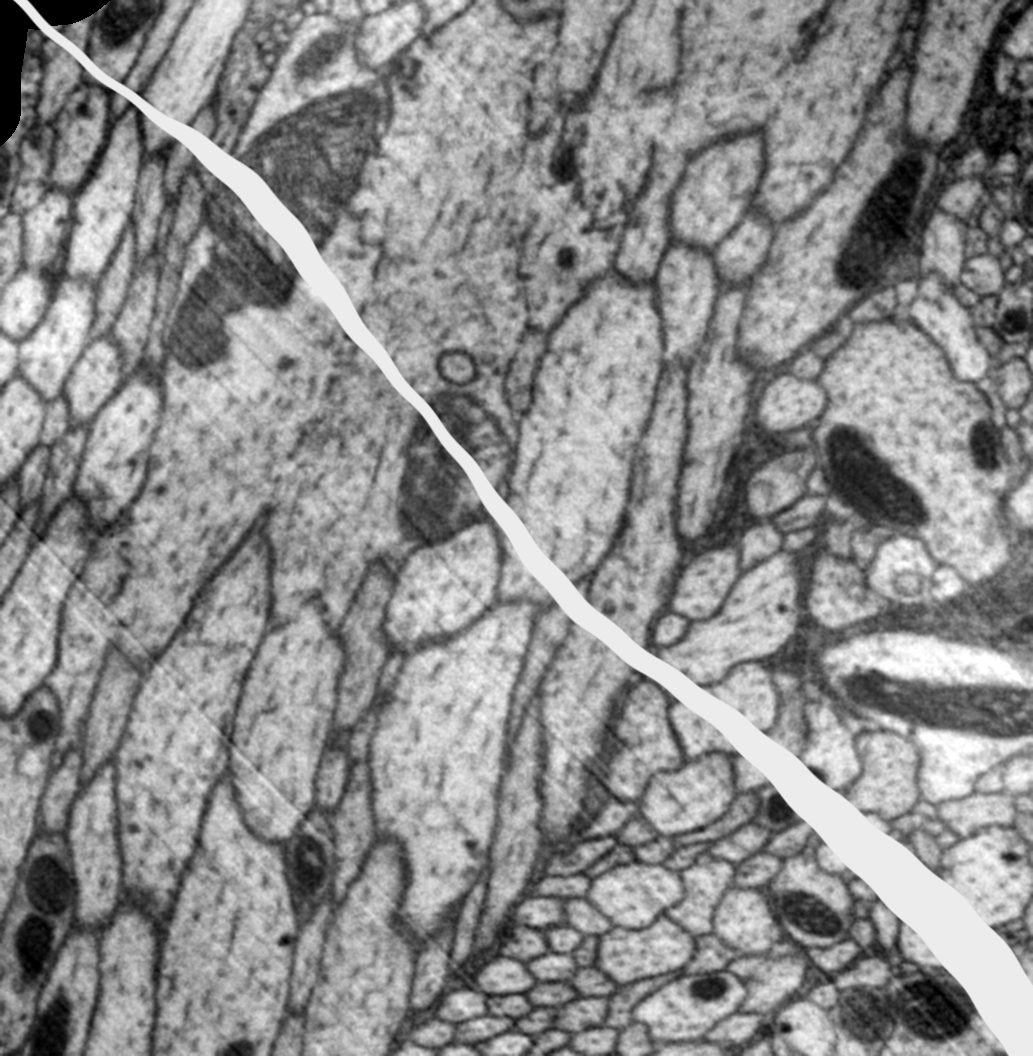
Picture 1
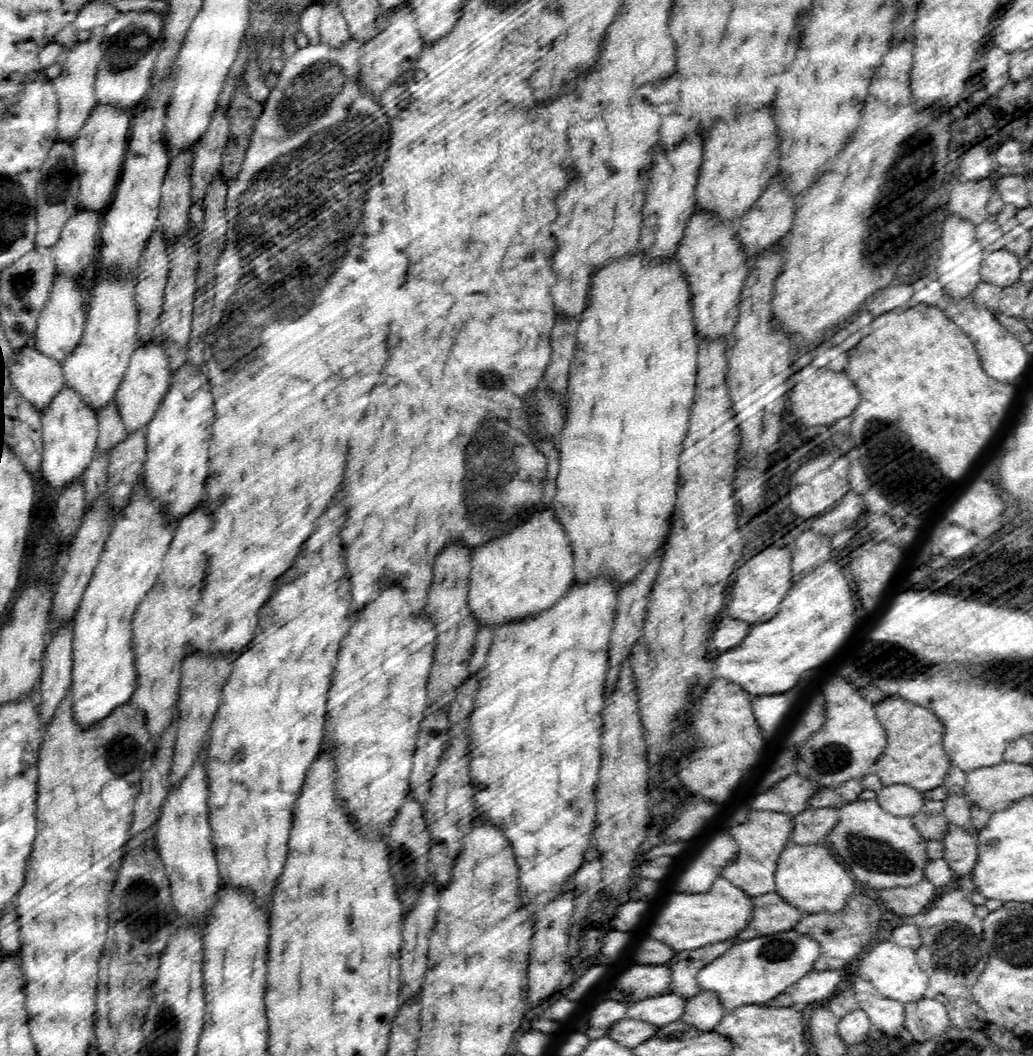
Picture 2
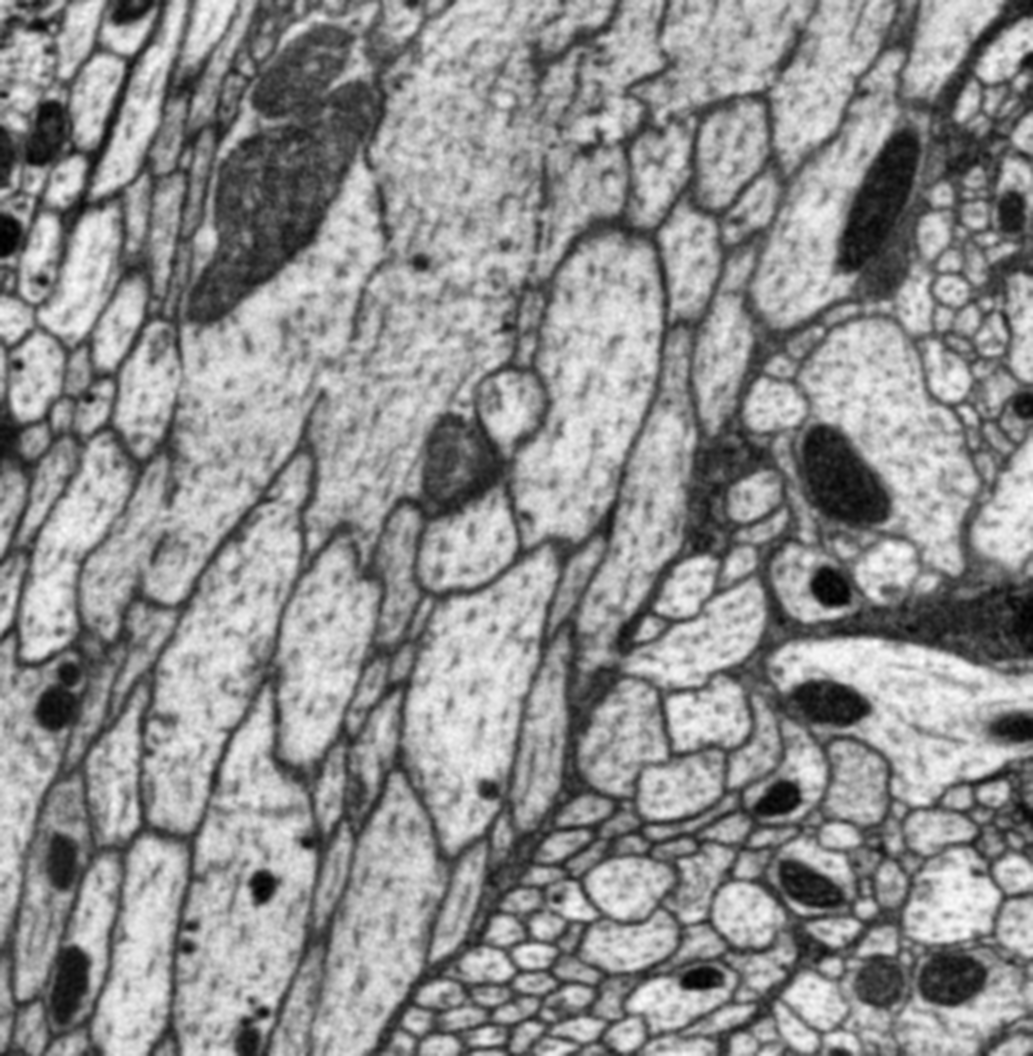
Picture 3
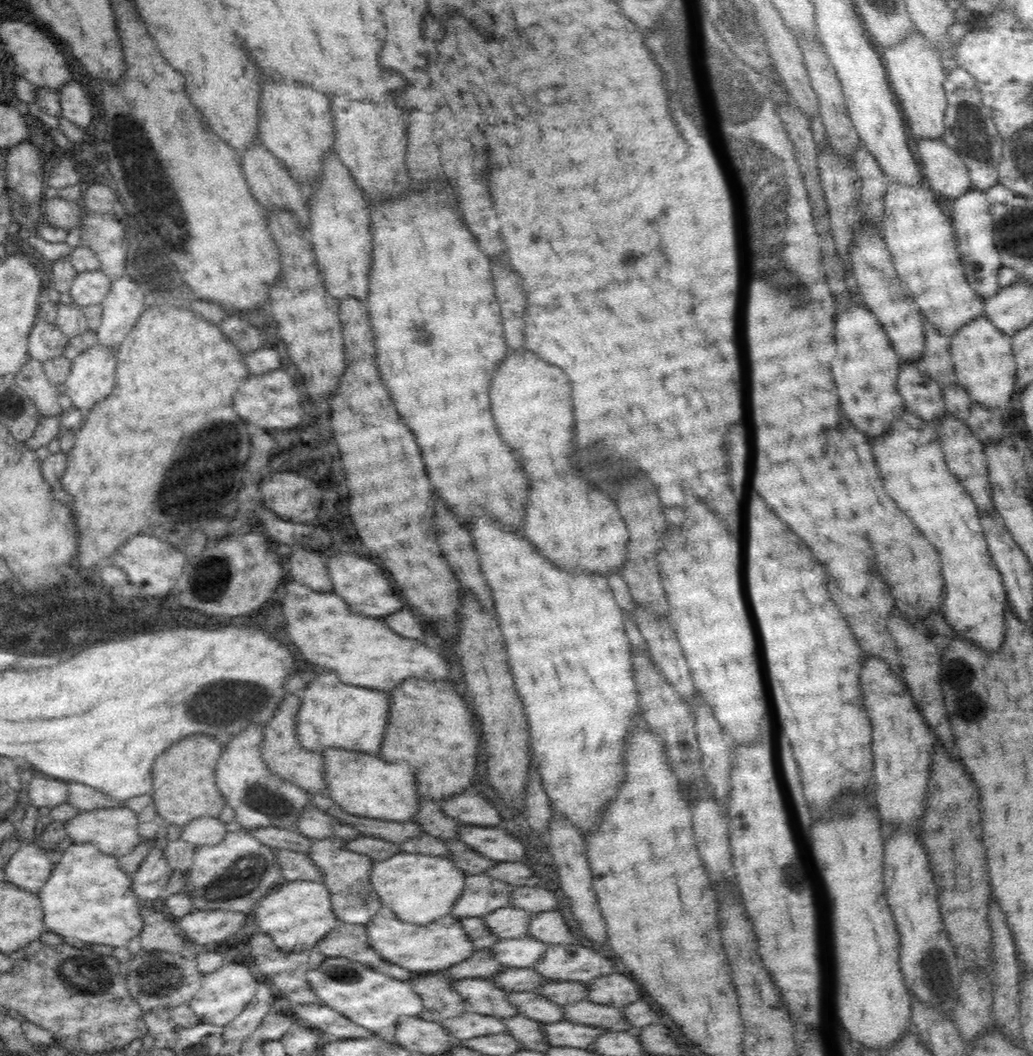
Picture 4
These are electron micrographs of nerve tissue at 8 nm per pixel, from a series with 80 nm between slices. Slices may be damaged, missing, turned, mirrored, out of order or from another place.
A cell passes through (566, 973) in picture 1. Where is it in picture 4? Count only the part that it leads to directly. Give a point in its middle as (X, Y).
(525, 952)

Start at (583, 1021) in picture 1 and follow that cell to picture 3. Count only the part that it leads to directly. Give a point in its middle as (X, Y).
(572, 1000)

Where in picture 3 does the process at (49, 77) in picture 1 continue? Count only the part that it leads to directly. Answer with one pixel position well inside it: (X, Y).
(76, 42)

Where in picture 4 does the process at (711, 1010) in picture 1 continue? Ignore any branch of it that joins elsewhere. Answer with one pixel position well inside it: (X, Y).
(375, 1002)

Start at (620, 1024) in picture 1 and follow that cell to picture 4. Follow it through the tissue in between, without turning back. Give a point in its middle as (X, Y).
(440, 1002)

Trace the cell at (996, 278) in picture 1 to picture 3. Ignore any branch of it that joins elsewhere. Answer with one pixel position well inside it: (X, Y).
(953, 290)

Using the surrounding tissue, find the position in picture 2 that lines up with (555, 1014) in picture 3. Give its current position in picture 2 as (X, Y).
(618, 993)

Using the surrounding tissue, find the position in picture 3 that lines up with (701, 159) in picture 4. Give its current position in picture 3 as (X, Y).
(356, 162)

